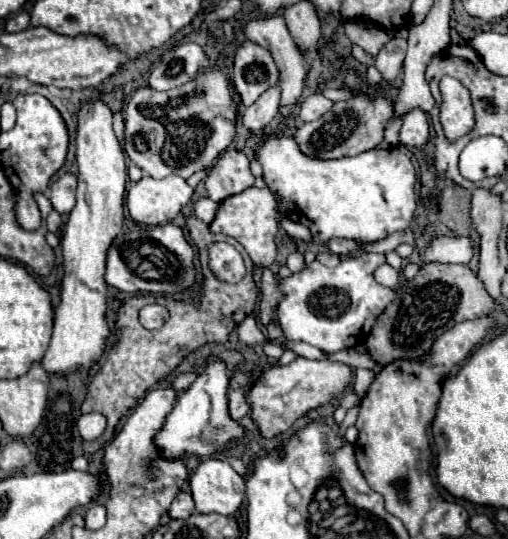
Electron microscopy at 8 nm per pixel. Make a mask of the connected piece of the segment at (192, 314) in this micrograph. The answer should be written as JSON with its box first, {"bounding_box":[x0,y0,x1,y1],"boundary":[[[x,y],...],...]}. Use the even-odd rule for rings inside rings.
{"bounding_box":[81,214,257,454],"boundary":[[[193,214],[187,218],[187,228],[191,234],[191,240],[195,242],[197,250],[199,250],[199,260],[201,260],[201,270],[203,274],[213,274],[209,270],[209,244],[213,242],[227,242],[231,246],[235,246],[247,266],[247,274],[241,282],[237,284],[229,284],[229,282],[221,282],[217,276],[213,276],[213,284],[207,280],[203,284],[201,292],[201,301],[199,307],[185,304],[185,302],[177,302],[173,298],[165,298],[165,296],[133,296],[131,300],[127,300],[117,314],[117,344],[115,348],[111,348],[107,362],[103,364],[103,368],[95,374],[93,382],[89,384],[89,392],[87,398],[81,406],[81,412],[101,412],[107,418],[107,430],[103,436],[99,436],[93,442],[83,442],[83,450],[87,454],[93,454],[97,450],[103,450],[107,442],[113,440],[113,430],[119,424],[119,420],[131,410],[135,408],[145,392],[163,376],[167,376],[175,366],[179,366],[179,362],[183,360],[183,356],[187,356],[189,352],[197,350],[199,346],[207,344],[207,342],[225,342],[229,338],[229,334],[234,330],[235,326],[239,326],[249,314],[253,314],[255,310],[255,302],[257,302],[257,290],[255,290],[255,282],[253,282],[253,262],[249,258],[249,254],[245,252],[245,248],[229,236],[215,236],[209,232],[209,226],[201,220],[197,220]],[[147,304],[163,304],[169,310],[169,322],[163,324],[161,330],[147,330],[139,324],[137,320],[137,312],[147,306]]]}

